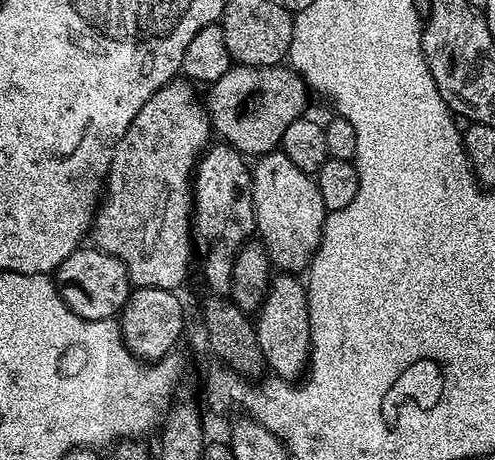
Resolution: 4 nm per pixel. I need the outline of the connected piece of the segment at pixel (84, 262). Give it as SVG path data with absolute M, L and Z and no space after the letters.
M82 245L73 251L71 257L57 267L55 282L67 309L87 321L113 319L125 308L131 290L125 266L106 251L98 251L92 245Z

